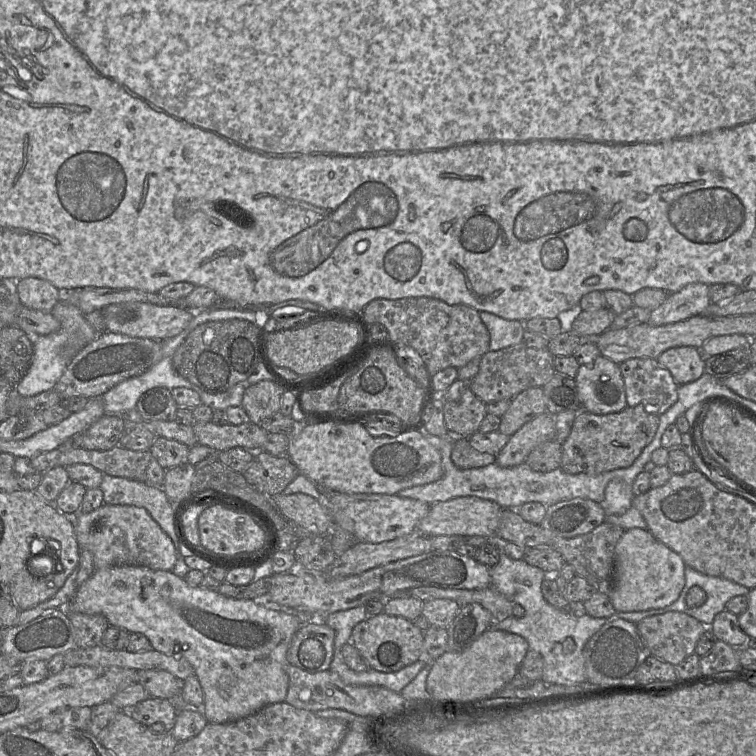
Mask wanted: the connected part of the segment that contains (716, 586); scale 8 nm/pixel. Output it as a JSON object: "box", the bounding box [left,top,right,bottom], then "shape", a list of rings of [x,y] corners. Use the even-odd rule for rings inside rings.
{"box":[672,566,750,627],"shape":[[[690,566],[685,567],[685,585],[679,598],[672,603],[672,611],[686,613],[705,627],[710,626],[715,616],[726,609],[727,602],[739,595],[748,595],[750,589],[723,577],[705,575]],[[693,586],[701,587],[707,594],[706,601],[698,607],[689,608],[686,595]]]}

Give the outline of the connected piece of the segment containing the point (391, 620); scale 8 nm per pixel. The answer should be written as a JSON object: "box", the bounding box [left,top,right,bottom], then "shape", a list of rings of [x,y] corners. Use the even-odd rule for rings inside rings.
{"box":[350,612,423,672],"shape":[[[382,612],[377,615],[368,615],[366,619],[355,625],[350,641],[368,663],[370,669],[394,672],[422,658],[423,633],[411,620]]]}

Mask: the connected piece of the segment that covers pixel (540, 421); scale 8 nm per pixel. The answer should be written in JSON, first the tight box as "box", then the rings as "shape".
{"box":[496,412,555,467],"shape":[[[544,412],[524,424],[510,437],[505,447],[496,455],[496,463],[501,467],[525,463],[536,446],[555,438],[555,415]]]}

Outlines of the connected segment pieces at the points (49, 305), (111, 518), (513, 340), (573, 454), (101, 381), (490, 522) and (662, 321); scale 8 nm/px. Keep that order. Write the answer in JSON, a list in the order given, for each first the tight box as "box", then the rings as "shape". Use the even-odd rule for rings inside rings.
[{"box":[16,277,59,313],"shape":[[[25,277],[16,282],[17,293],[23,306],[51,313],[59,302],[59,289],[39,277]]]},{"box":[73,504,179,571],"shape":[[[103,504],[92,512],[79,512],[73,520],[80,550],[87,549],[93,553],[95,570],[132,565],[172,571],[179,557],[172,539],[144,508]]]},{"box":[479,311,525,351],"shape":[[[479,311],[490,334],[490,351],[497,351],[523,342],[525,323],[505,319],[490,312]]]},{"box":[561,406,659,475],"shape":[[[627,406],[620,412],[597,415],[578,412],[571,432],[561,444],[561,468],[569,474],[599,475],[619,468],[627,468],[651,443],[659,426],[659,415],[644,406]]]},{"box":[54,331,162,398],"shape":[[[104,331],[82,347],[70,360],[54,390],[63,398],[102,397],[115,385],[138,376],[162,358],[162,342]]]},{"box":[416,496,503,538],"shape":[[[476,496],[456,497],[432,504],[427,516],[419,522],[416,531],[426,537],[440,535],[480,535],[488,538],[496,538],[502,510],[503,508],[491,500]]]},{"box":[648,283,710,326],"shape":[[[691,283],[681,290],[668,293],[667,299],[652,310],[648,322],[652,326],[662,326],[703,314],[710,306],[709,286]]]}]

